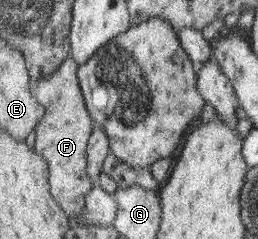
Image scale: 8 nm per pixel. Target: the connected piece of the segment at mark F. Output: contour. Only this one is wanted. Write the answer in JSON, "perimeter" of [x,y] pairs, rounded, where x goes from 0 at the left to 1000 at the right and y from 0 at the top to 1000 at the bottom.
{"perimeter":[[[271,238],[271,251],[248,259],[217,305],[124,347],[132,406],[178,456],[140,536],[140,632],[194,686],[202,766],[194,795],[240,879],[271,895],[283,929],[287,912],[326,879],[333,812],[345,812],[368,774],[345,728],[345,594],[380,506],[364,506],[364,490],[349,481],[333,444],[341,427],[314,347],[302,343],[298,289],[314,276],[318,264]]]}

